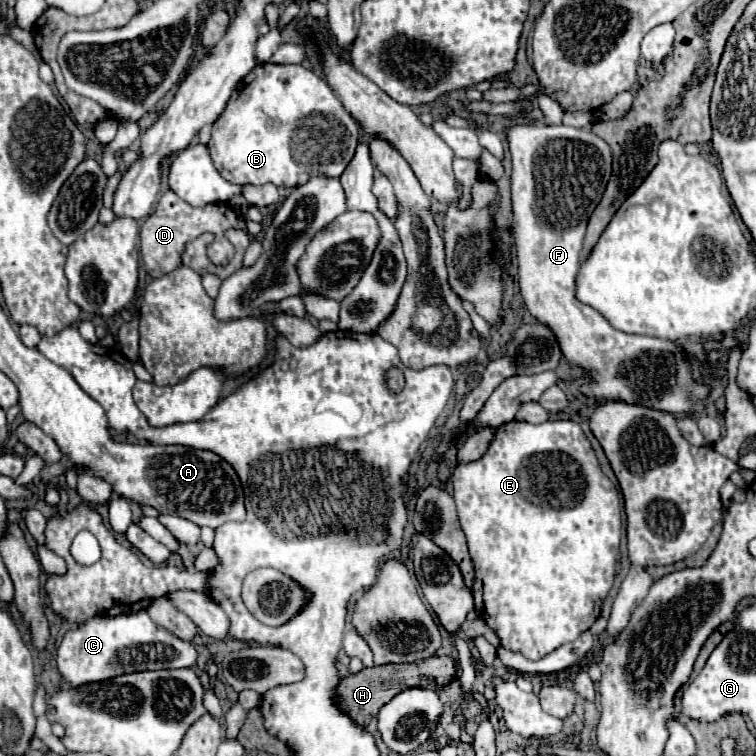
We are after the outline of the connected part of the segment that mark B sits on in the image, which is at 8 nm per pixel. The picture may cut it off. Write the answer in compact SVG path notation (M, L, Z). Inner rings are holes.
M259 63L237 85L223 115L213 123L213 133L207 147L217 171L231 183L273 183L277 187L297 187L311 175L339 177L345 171L347 163L353 159L357 143L359 125L341 105L325 79L315 75L311 69L305 69L303 65Z

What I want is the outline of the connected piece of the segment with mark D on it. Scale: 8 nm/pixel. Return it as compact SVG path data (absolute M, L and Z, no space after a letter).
M171 189L165 191L153 211L153 215L149 215L145 219L145 223L141 225L141 257L143 257L143 265L147 269L147 273L151 277L161 277L165 273L171 273L173 269L177 269L181 265L181 253L183 247L199 237L205 231L211 233L225 233L231 227L239 225L239 217L237 211L229 205L229 203L211 203L211 205L203 205L203 207L193 207L189 203L185 203L183 199L179 199Z

